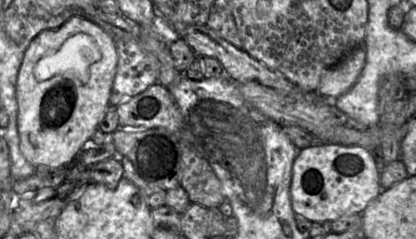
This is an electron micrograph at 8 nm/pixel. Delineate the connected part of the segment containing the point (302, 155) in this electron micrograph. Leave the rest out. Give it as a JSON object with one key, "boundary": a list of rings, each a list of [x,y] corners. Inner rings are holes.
{"boundary":[[[320,141],[298,149],[290,185],[291,204],[295,214],[312,223],[333,222],[344,216],[361,215],[380,193],[380,160],[373,150],[358,145]]]}

